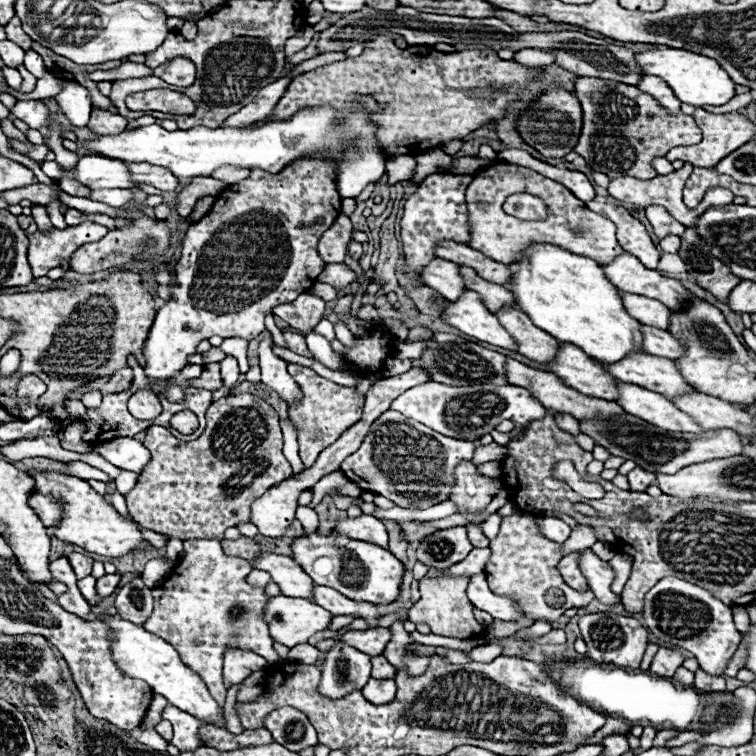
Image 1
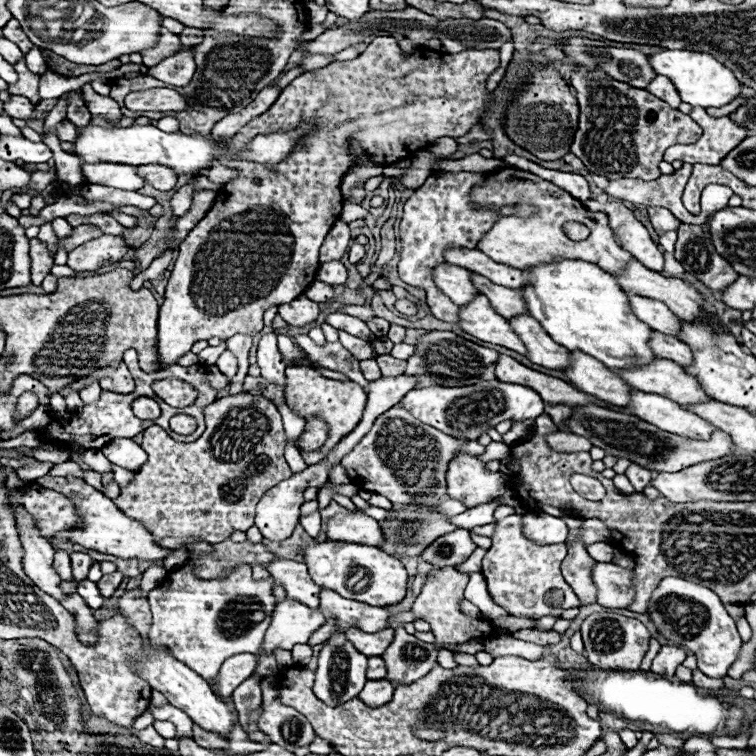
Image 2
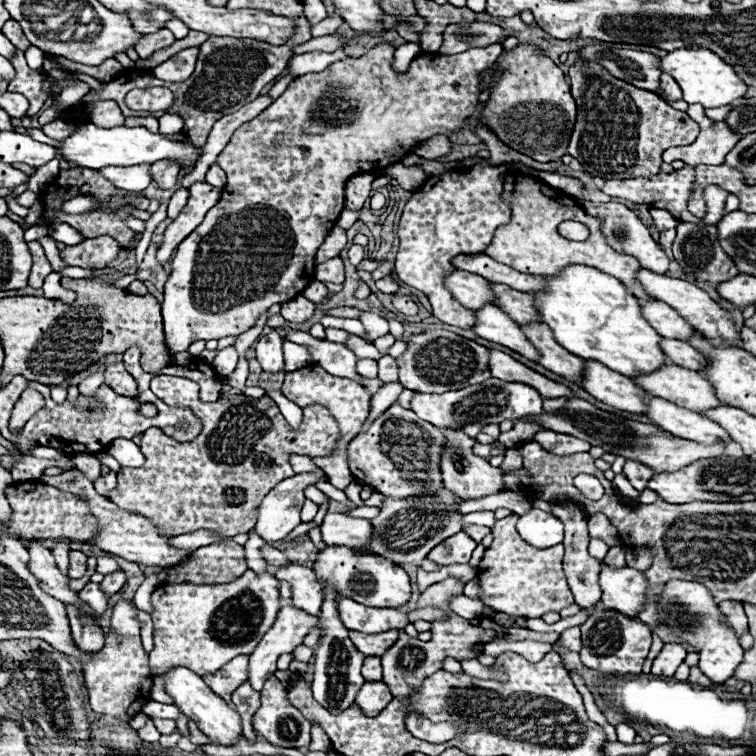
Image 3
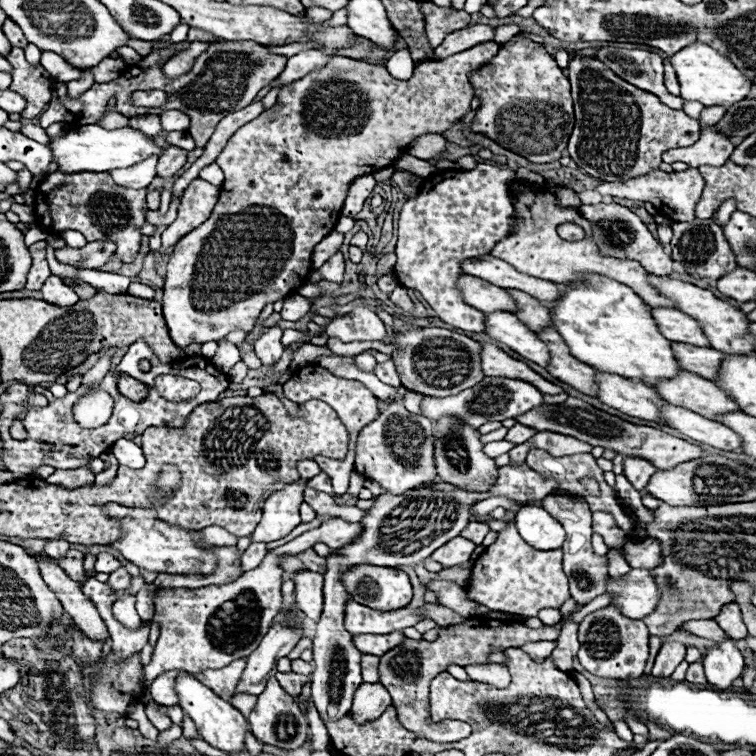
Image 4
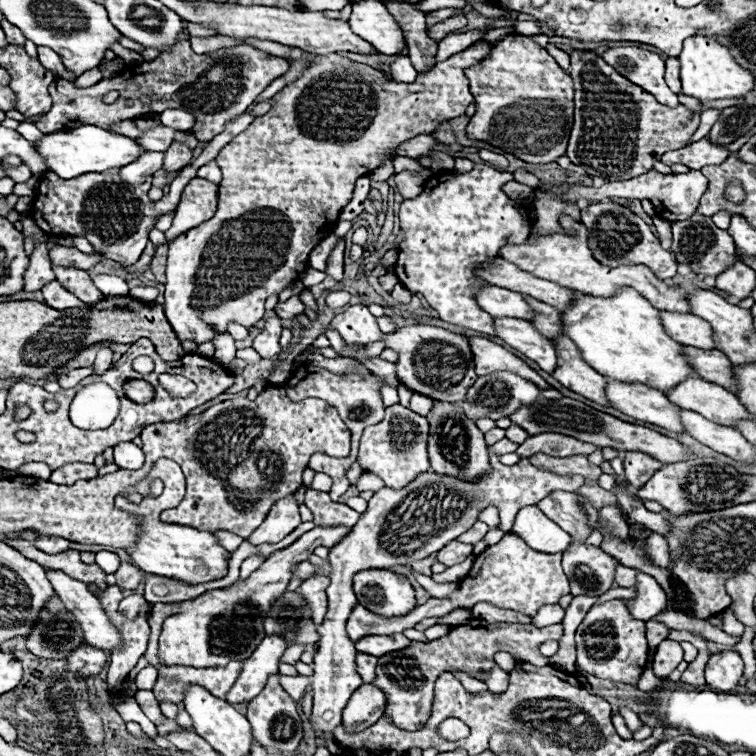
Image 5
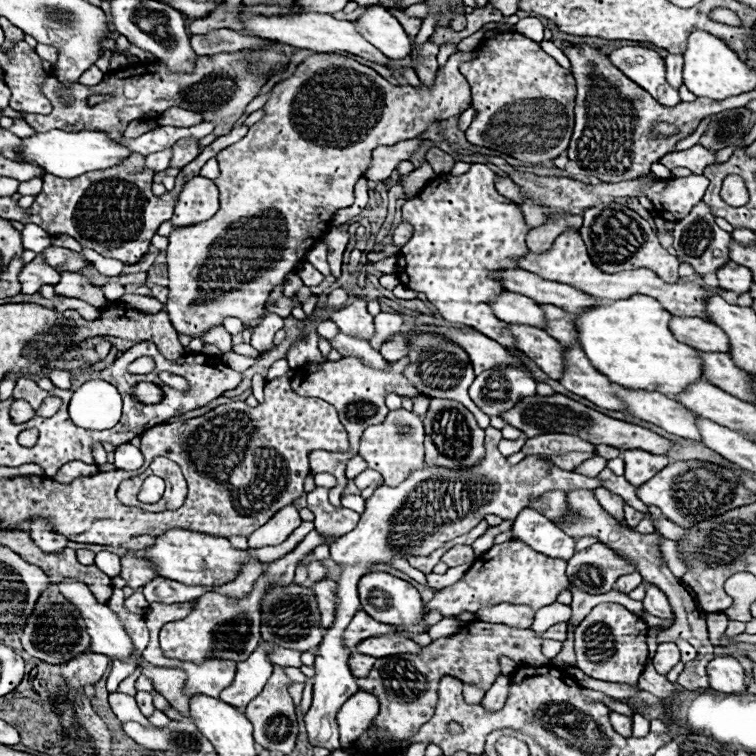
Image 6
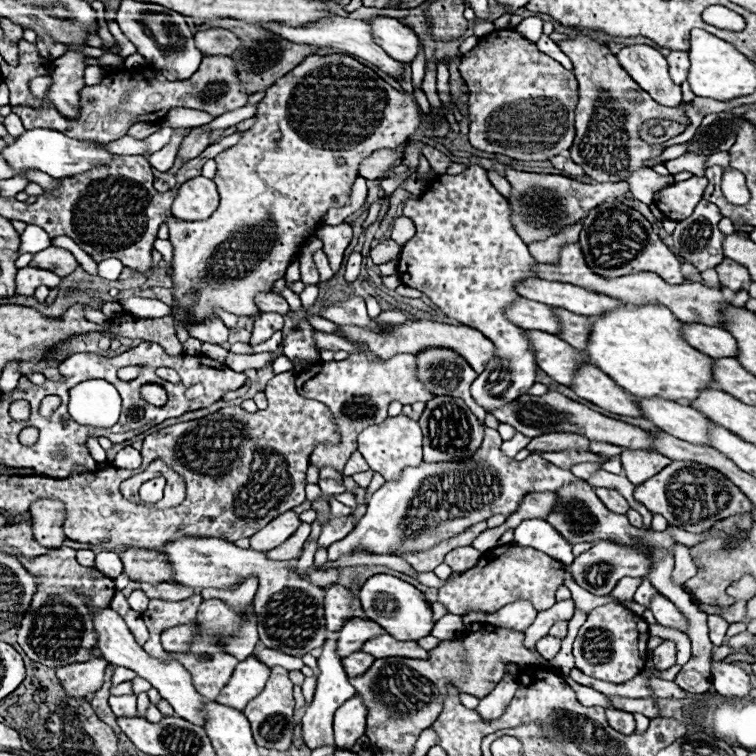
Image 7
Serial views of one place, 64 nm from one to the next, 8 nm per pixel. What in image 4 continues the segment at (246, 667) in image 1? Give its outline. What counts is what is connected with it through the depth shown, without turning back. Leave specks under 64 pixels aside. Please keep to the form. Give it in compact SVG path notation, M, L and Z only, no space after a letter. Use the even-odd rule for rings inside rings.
M240 658L240 660L234 660L230 666L226 668L220 668L220 670L206 670L206 672L200 672L200 674L194 674L198 680L202 680L202 684L206 684L210 690L214 690L220 698L224 700L230 700L238 682L240 682L240 676L246 668L246 660Z

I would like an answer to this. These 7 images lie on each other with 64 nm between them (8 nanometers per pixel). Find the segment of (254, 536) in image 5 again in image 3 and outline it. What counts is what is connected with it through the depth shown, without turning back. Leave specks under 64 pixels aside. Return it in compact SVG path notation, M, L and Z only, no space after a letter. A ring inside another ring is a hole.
M318 468L314 472L296 474L274 486L258 506L258 522L254 530L266 540L284 540L302 520L300 510L304 504L304 488L326 480L326 474Z

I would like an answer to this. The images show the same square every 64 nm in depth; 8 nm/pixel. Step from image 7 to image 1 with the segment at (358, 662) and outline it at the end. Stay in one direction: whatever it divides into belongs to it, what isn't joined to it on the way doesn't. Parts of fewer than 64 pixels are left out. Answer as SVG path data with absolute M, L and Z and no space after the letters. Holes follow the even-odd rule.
M374 656L372 658L372 678L394 680L394 676L396 676L396 668L384 656Z

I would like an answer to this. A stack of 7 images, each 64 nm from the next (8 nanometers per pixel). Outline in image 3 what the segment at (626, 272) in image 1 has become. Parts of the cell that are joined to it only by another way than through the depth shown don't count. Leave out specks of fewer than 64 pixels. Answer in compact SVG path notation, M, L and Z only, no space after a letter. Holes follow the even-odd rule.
M640 268L636 272L636 280L638 284L646 290L648 296L652 298L658 298L666 304L670 304L680 316L684 316L686 320L690 320L690 324L702 332L712 344L722 344L722 342L728 342L728 344L734 344L738 346L738 340L740 340L740 332L736 332L734 328L734 320L728 316L728 312L724 308L720 308L704 290L700 290L698 286L686 282L686 280L680 280L680 278L670 278L670 276L664 276L664 274L656 274L656 272L650 272L650 270L644 270Z

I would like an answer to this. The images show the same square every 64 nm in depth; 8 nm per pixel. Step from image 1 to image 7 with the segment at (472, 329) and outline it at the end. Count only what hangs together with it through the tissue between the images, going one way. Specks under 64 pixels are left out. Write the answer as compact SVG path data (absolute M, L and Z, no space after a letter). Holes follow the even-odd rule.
M524 330L524 334L534 348L538 368L542 368L558 384L570 386L574 368L578 368L582 360L590 362L586 352L570 348L570 344L558 340L558 336L554 334L538 332L538 330Z

